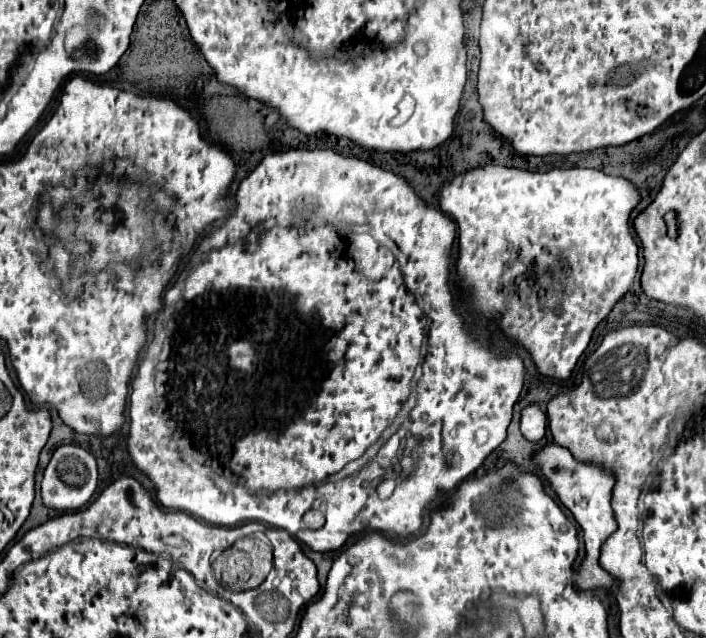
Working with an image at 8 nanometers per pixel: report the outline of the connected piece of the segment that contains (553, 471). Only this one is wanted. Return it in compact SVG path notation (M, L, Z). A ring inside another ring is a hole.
M557 444L545 446L541 452L535 454L535 464L541 466L543 474L551 482L553 490L561 498L561 502L567 506L576 522L583 528L583 540L587 548L587 556L578 571L577 588L581 590L595 590L595 588L617 588L615 578L611 574L605 574L605 570L599 566L599 550L603 542L615 532L615 518L611 510L611 484L615 482L613 476L595 464L577 462L567 448L561 448Z

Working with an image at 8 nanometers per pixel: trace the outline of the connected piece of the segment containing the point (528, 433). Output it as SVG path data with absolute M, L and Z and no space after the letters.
M531 404L521 412L521 434L529 442L539 442L545 436L545 428L547 428L547 418L537 404Z

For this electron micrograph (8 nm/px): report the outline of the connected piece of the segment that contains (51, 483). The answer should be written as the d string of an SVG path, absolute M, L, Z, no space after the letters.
M59 446L53 452L53 458L49 462L49 466L45 468L43 474L43 482L41 482L41 498L43 504L51 510L79 510L81 506L85 506L91 496L97 490L97 464L95 458L83 450L81 446Z

